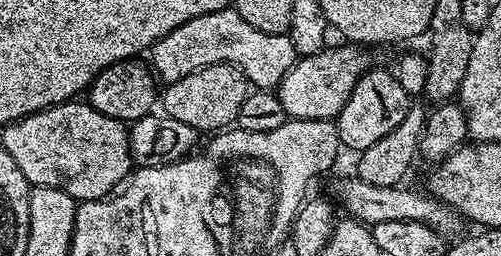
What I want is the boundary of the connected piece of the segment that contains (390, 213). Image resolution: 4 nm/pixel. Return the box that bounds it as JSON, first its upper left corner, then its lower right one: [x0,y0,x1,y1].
[329,178,463,236]

